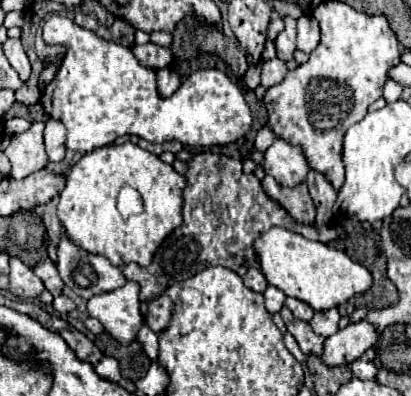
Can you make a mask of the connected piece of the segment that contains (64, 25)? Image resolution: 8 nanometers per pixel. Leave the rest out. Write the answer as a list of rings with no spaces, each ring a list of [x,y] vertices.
[[[50,16],[44,22],[44,42],[46,44],[62,44],[66,48],[66,56],[54,76],[54,80],[42,92],[42,104],[46,114],[60,120],[66,130],[66,148],[76,152],[92,152],[96,148],[112,144],[118,136],[132,134],[140,136],[148,142],[168,142],[178,140],[184,146],[224,146],[242,138],[252,126],[252,114],[244,100],[240,88],[220,70],[198,70],[182,80],[180,88],[170,98],[160,98],[156,92],[156,74],[150,68],[138,64],[132,54],[132,48],[106,42],[98,38],[92,30],[86,30],[62,16]]]

